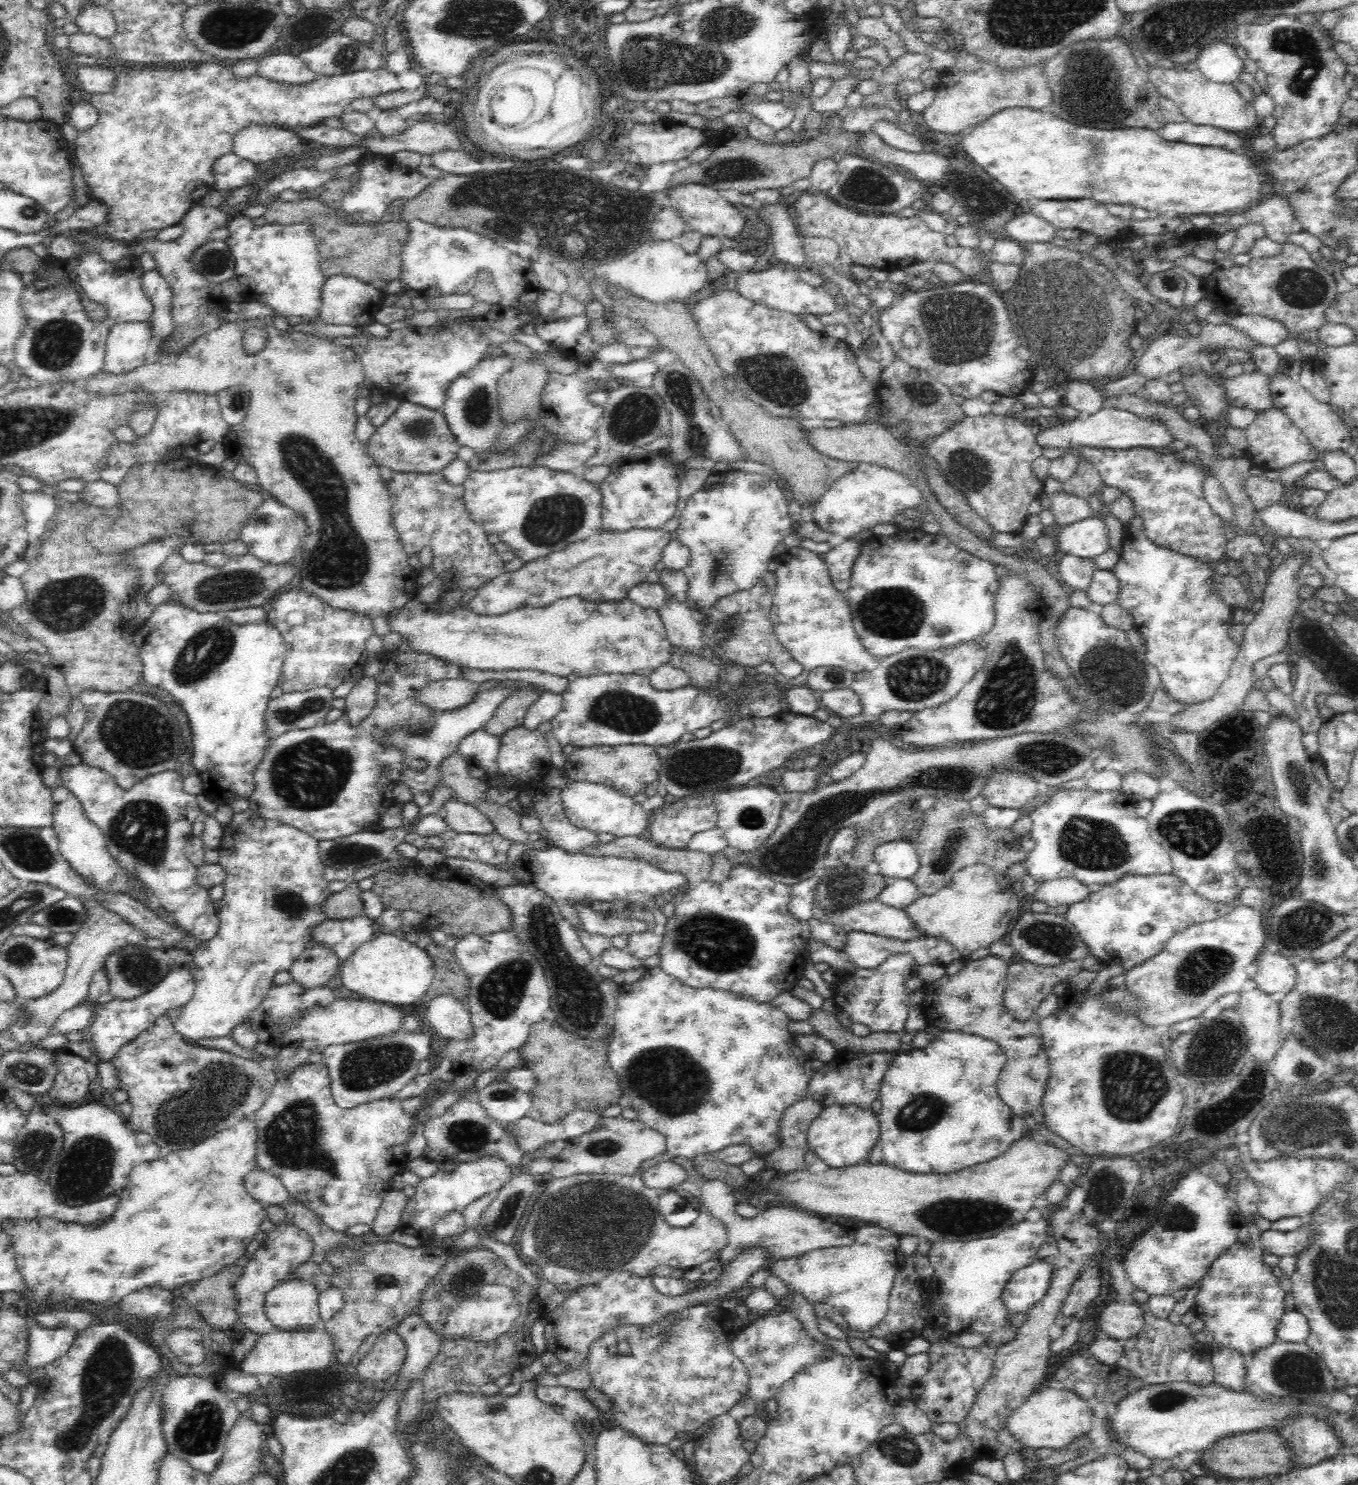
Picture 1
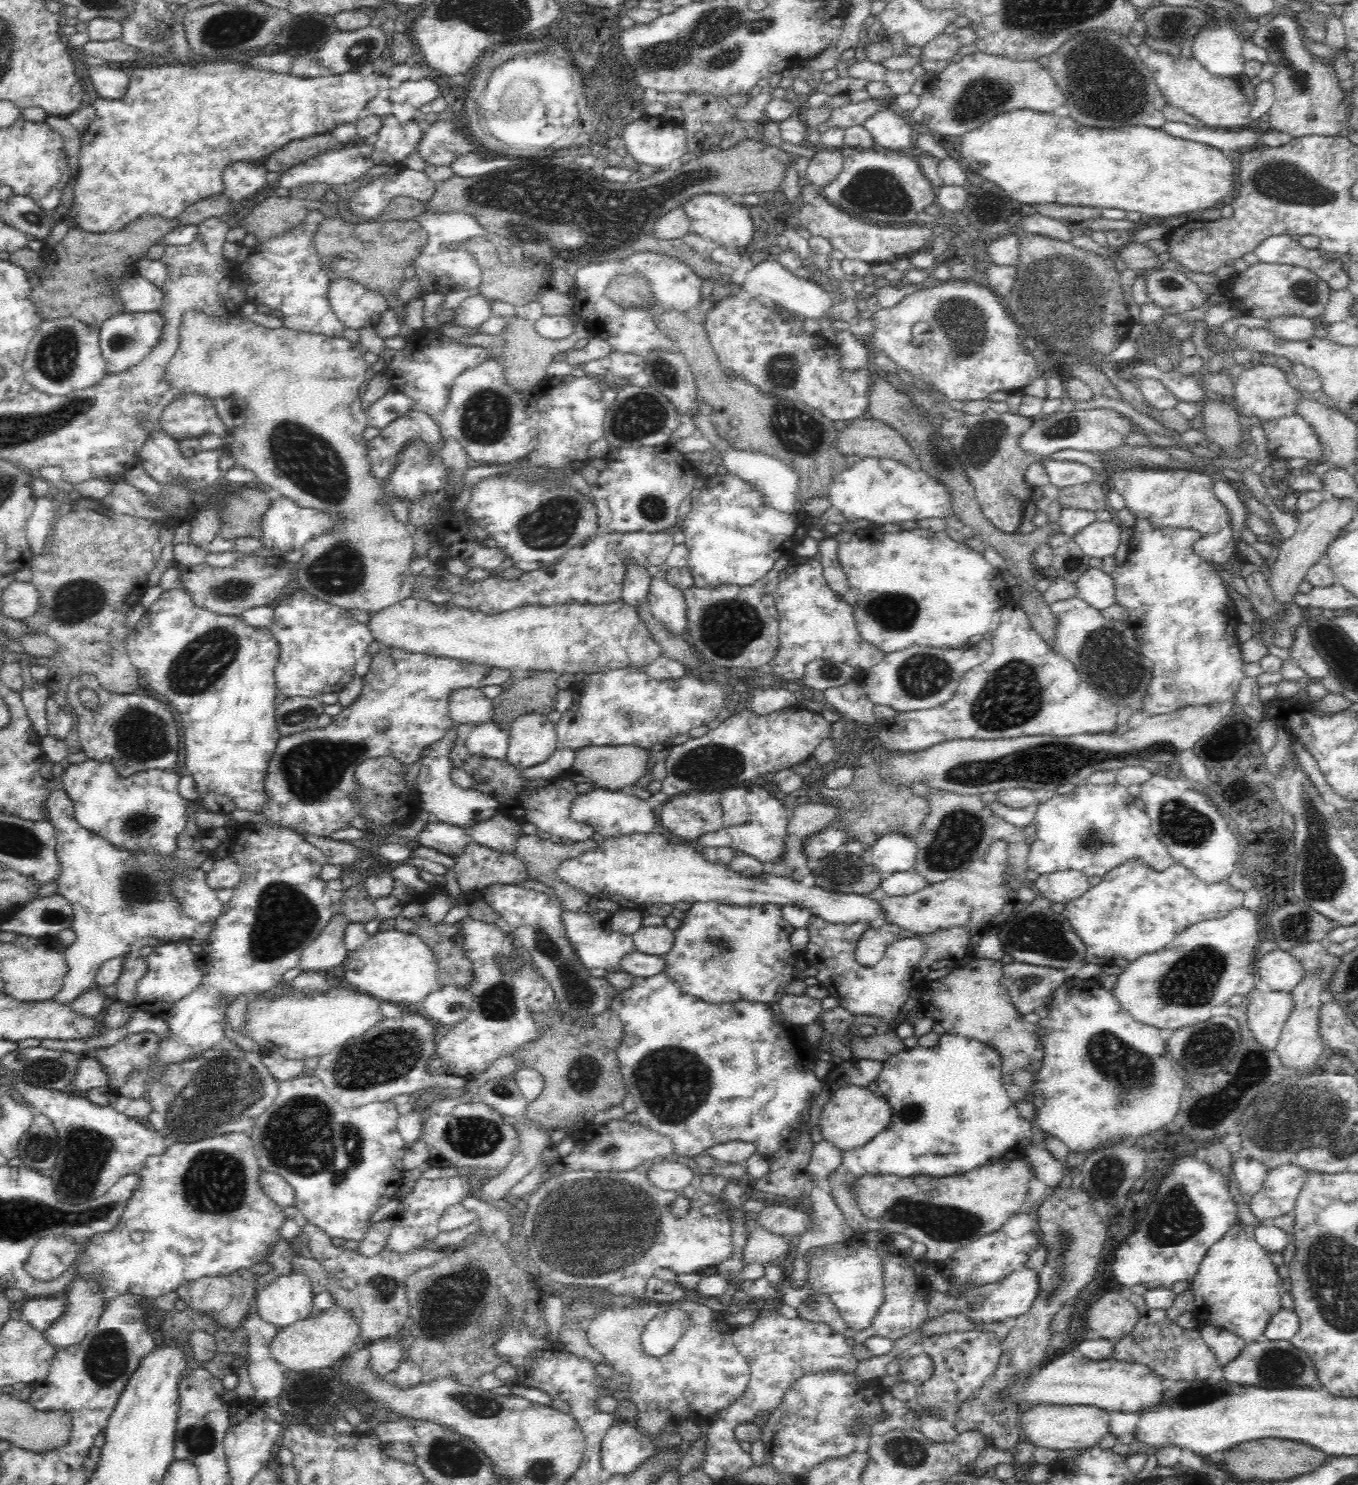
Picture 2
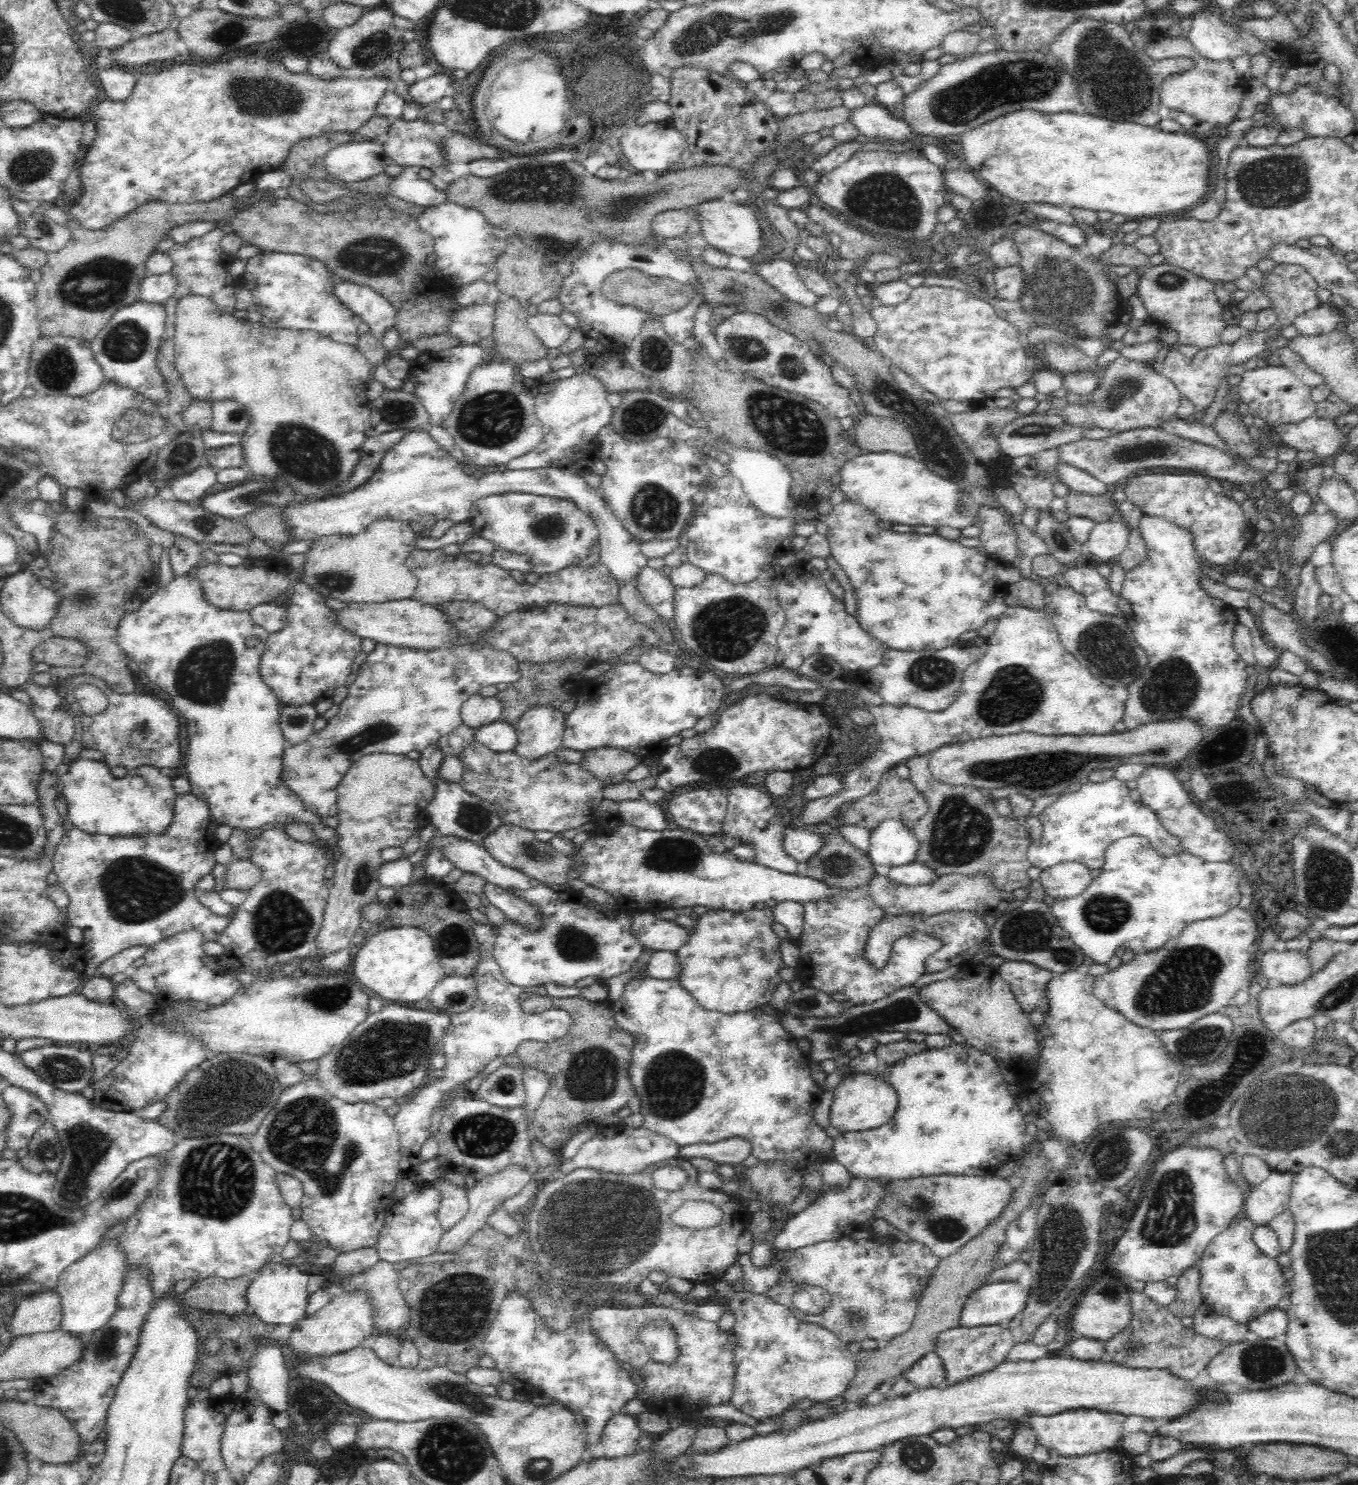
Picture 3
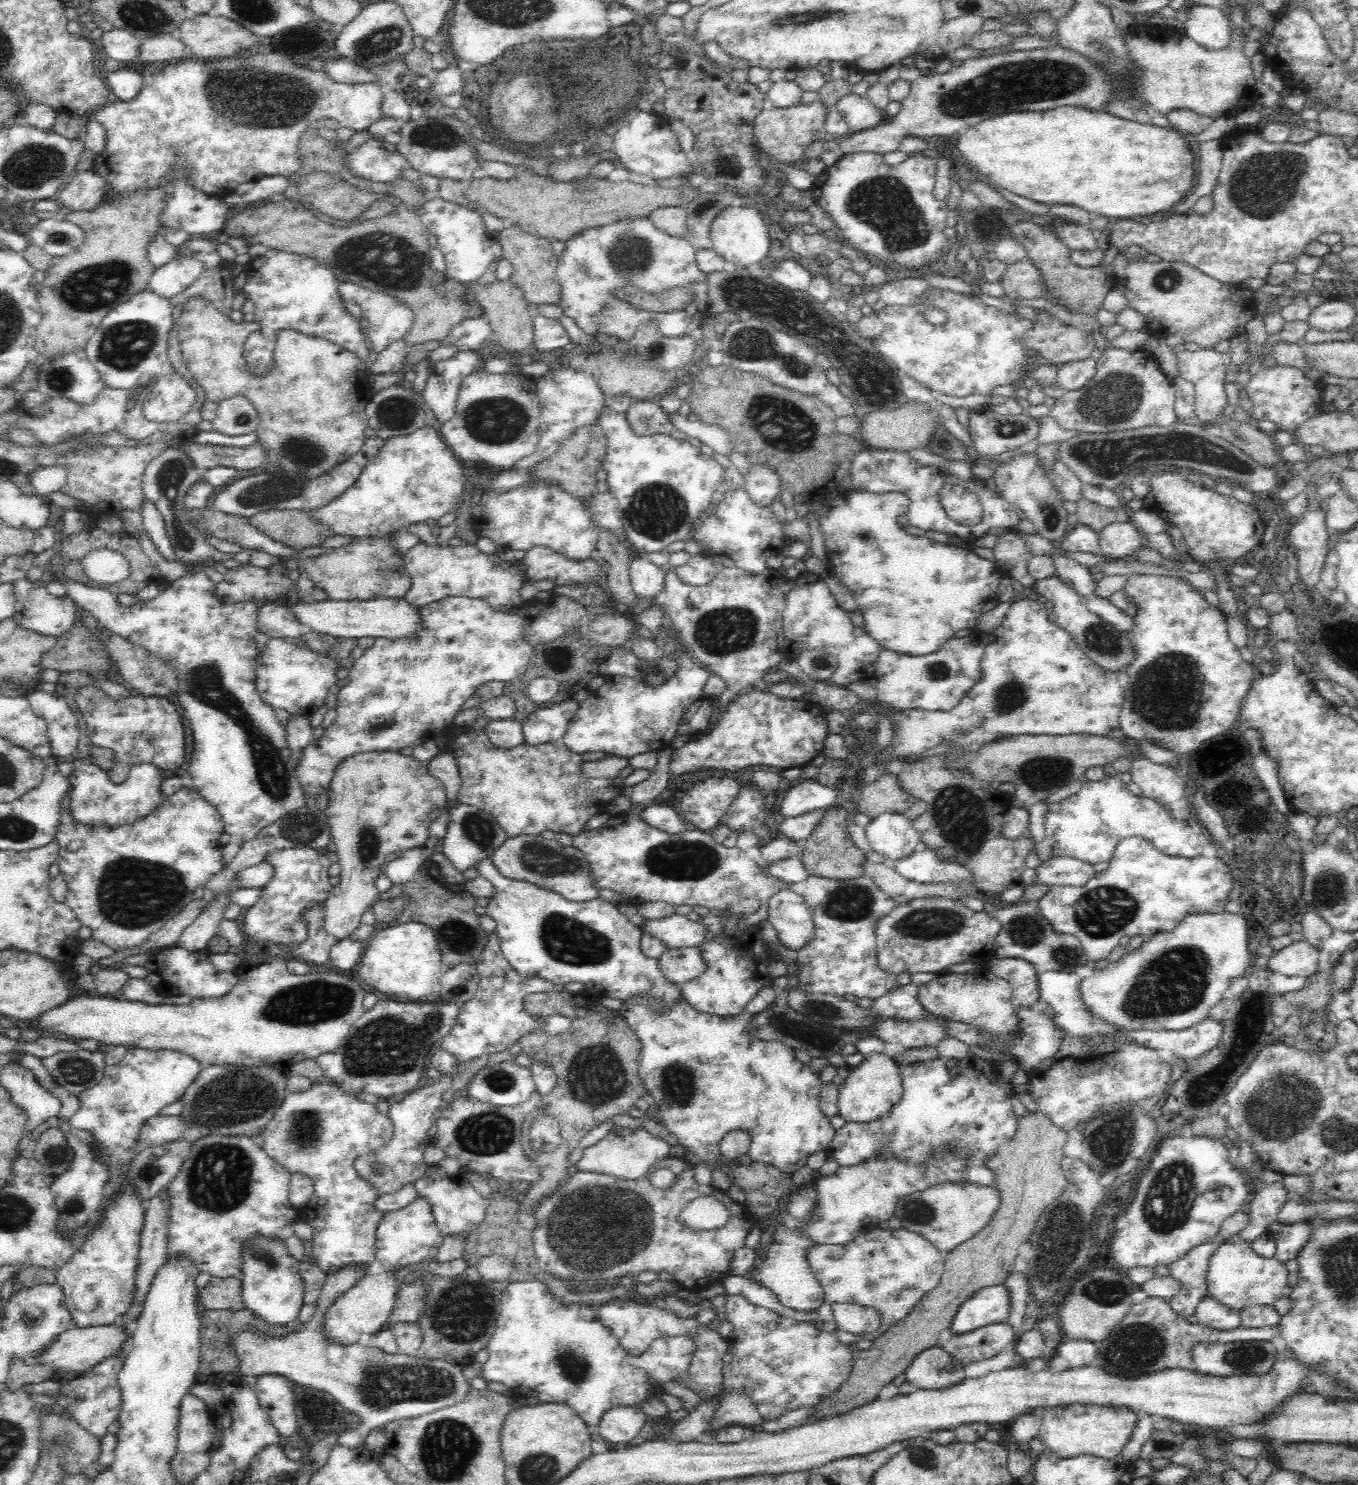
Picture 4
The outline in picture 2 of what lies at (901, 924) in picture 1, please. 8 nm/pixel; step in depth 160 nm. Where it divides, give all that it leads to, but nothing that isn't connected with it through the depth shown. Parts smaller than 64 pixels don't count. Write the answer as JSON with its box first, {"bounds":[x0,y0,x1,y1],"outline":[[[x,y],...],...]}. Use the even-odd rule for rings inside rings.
{"bounds":[556,834,890,927],"outline":[[[632,834],[608,838],[600,850],[564,860],[556,866],[557,882],[584,892],[589,898],[612,900],[624,908],[644,911],[650,904],[676,902],[731,902],[732,904],[794,904],[811,910],[817,917],[832,924],[866,923],[881,927],[890,923],[883,906],[874,899],[858,894],[827,892],[818,886],[805,888],[801,882],[782,876],[765,874],[762,878],[743,878],[731,866],[711,864],[690,844],[668,838],[666,834]]]}

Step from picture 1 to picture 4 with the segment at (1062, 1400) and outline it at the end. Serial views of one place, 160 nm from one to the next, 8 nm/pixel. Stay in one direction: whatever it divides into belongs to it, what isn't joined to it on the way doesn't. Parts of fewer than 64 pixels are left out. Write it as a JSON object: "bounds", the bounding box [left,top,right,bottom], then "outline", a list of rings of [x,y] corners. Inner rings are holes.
{"bounds":[1038,1405,1137,1460],"outline":[[[1068,1405],[1058,1408],[1043,1409],[1040,1411],[1040,1434],[1038,1440],[1041,1440],[1047,1450],[1057,1454],[1060,1458],[1072,1458],[1079,1455],[1092,1455],[1105,1460],[1115,1460],[1120,1457],[1124,1444],[1128,1442],[1136,1425],[1137,1414],[1128,1409],[1116,1409],[1114,1407],[1100,1405]]]}

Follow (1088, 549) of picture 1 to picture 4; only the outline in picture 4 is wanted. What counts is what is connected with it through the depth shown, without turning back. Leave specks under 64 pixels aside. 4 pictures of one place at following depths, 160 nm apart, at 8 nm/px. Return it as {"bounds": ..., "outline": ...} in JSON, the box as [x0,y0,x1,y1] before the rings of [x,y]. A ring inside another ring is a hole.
{"bounds":[1097,520,1145,559],"outline":[[[1130,520],[1112,522],[1097,533],[1100,552],[1108,559],[1130,557],[1136,550],[1145,548],[1139,530]]]}

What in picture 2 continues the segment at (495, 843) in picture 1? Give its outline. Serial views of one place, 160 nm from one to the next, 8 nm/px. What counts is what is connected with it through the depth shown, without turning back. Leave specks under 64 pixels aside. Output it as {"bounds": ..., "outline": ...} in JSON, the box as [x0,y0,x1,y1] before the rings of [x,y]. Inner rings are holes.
{"bounds":[454,840,531,892],"outline":[[[471,840],[454,859],[455,873],[462,892],[485,890],[492,884],[512,884],[531,879],[514,854],[488,848]]]}

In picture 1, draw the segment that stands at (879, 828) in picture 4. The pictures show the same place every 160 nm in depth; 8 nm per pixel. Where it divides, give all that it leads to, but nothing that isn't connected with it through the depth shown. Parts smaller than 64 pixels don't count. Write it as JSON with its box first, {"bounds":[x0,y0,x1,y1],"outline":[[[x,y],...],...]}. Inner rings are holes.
{"bounds":[874,841,919,880],"outline":[[[894,841],[880,846],[874,856],[878,872],[885,879],[911,880],[919,869],[916,848],[909,841]]]}

